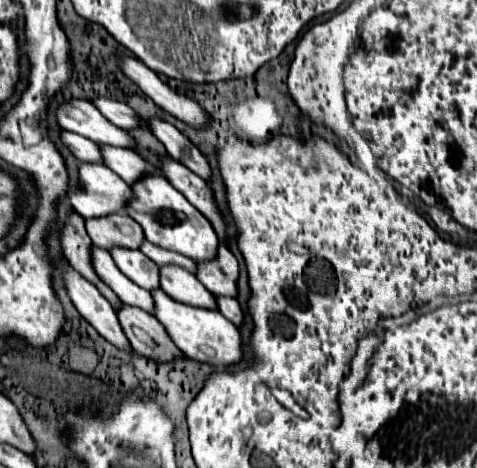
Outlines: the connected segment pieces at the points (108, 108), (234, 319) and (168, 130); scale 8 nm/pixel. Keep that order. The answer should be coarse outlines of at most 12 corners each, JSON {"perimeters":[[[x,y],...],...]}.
{"perimeters":[[[97,97],[91,103],[121,129],[133,129],[139,115],[121,101]],[[217,295],[217,309],[231,323],[241,325],[237,299]],[[147,119],[167,153],[199,177],[209,179],[205,157],[179,129]]]}

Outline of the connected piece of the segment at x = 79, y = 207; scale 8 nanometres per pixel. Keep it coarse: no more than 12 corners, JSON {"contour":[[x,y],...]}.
{"contour":[[79,163],[69,203],[85,219],[123,211],[129,185],[103,163]]}

